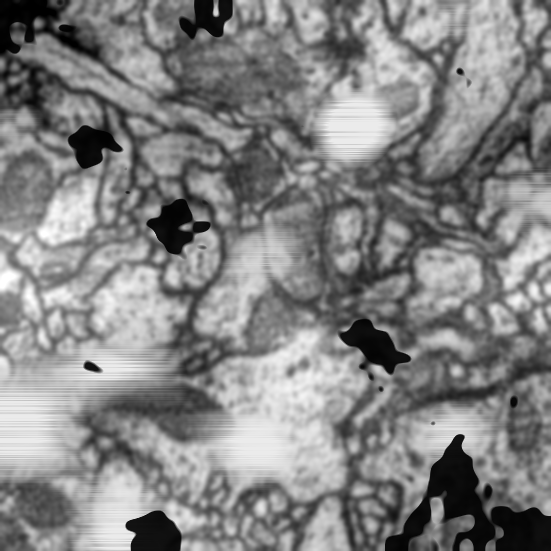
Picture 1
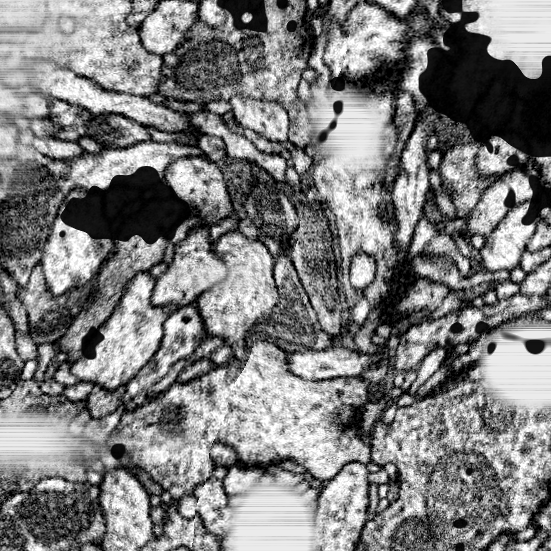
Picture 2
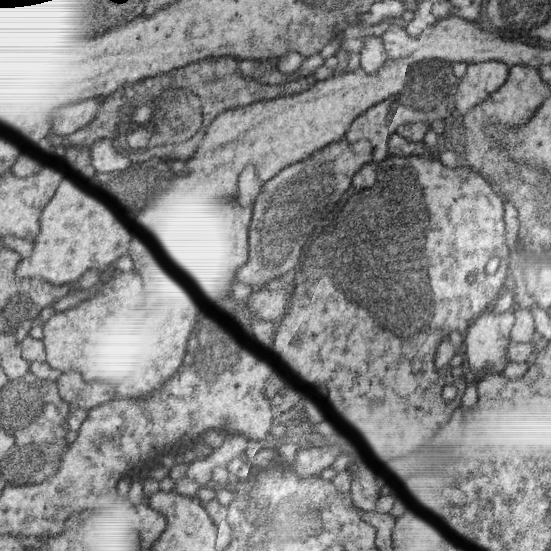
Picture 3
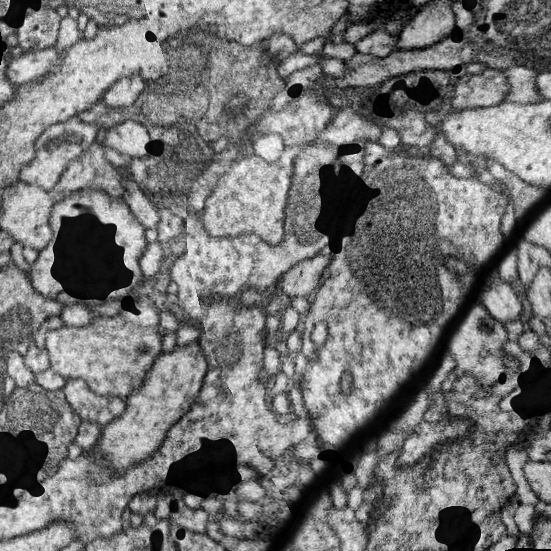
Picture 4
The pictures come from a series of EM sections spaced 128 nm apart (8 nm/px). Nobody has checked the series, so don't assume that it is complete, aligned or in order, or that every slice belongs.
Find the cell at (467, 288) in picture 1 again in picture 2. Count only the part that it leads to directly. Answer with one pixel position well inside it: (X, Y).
(523, 184)

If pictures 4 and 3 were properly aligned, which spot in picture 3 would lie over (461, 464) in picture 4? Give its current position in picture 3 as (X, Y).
(484, 510)

